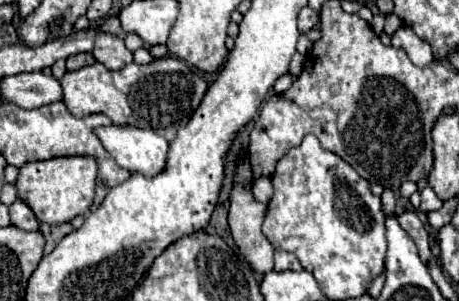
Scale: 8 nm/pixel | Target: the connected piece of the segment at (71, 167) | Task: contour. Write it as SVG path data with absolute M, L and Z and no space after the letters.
M55 157L49 161L25 163L19 169L17 193L39 219L39 223L67 223L77 215L85 215L95 197L97 161L93 157Z

